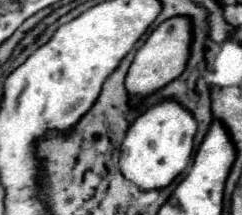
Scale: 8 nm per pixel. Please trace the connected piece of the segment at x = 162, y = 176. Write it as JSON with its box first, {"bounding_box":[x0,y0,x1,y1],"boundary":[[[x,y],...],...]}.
{"bounding_box":[119,102,197,190],"boundary":[[[159,102],[159,106],[151,106],[139,118],[133,120],[133,124],[125,134],[125,140],[121,144],[121,160],[119,160],[121,174],[141,190],[155,190],[155,188],[169,186],[185,170],[189,158],[193,156],[195,130],[197,130],[195,118],[191,118],[191,114],[187,114],[187,110],[179,106],[179,102]]]}

